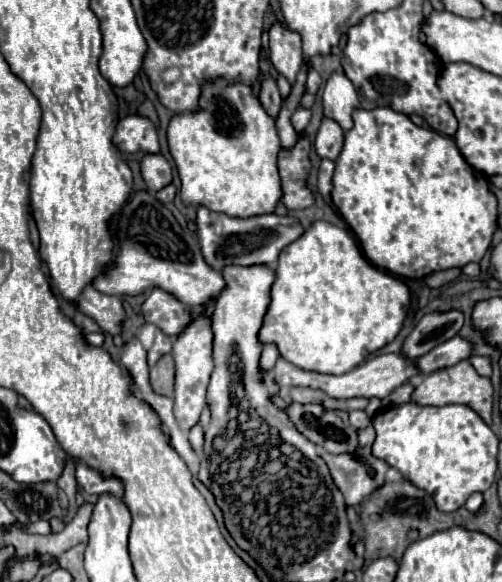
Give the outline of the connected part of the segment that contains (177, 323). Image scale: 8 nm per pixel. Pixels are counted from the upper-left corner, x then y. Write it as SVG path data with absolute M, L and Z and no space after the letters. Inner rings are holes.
M154 289L146 297L142 315L146 323L154 323L168 337L178 337L184 327L194 321L192 313L188 313L188 307L162 289Z

